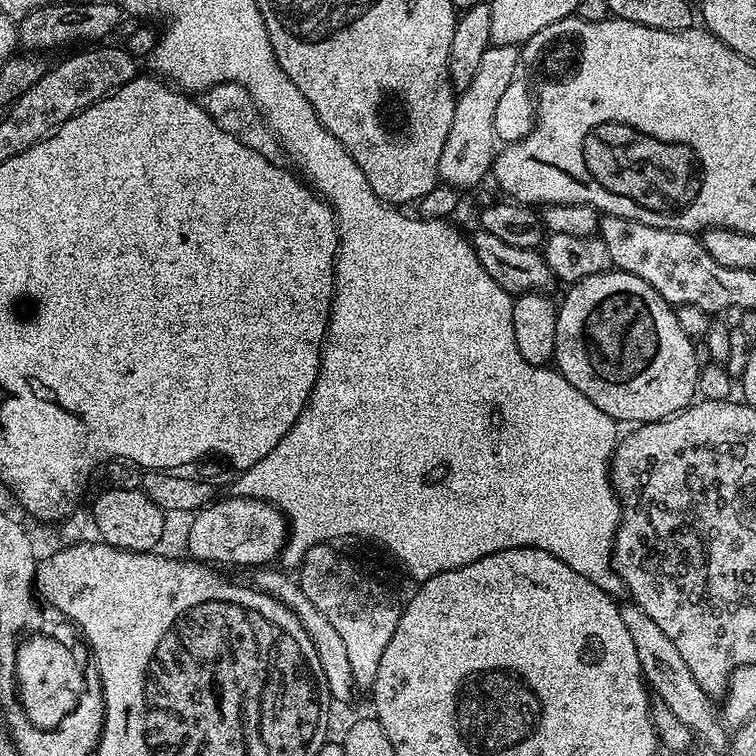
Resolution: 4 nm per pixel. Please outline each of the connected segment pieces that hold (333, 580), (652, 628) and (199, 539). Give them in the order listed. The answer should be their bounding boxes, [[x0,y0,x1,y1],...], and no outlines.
[[298,543,402,690],[620,603,730,753],[188,494,288,566]]

